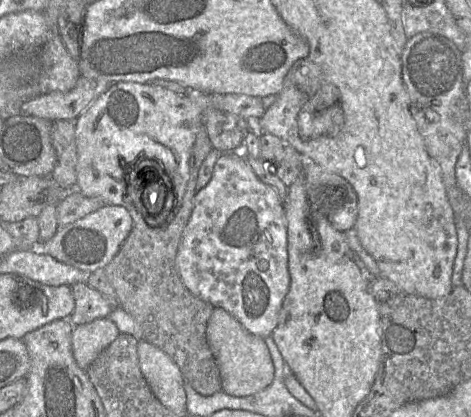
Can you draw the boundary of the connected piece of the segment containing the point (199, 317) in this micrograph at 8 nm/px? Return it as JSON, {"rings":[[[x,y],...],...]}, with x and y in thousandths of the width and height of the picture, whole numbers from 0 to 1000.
{"rings":[[[431,297],[412,336],[401,379],[401,429],[372,520],[340,547],[295,552],[280,544],[244,616],[217,645],[255,734],[299,787],[306,815],[348,842],[380,880],[391,914],[431,950],[448,950],[471,935],[465,882],[437,813],[437,787],[454,736],[414,712],[393,688],[376,650],[374,612],[410,506],[420,410],[448,360],[450,348]]]}

